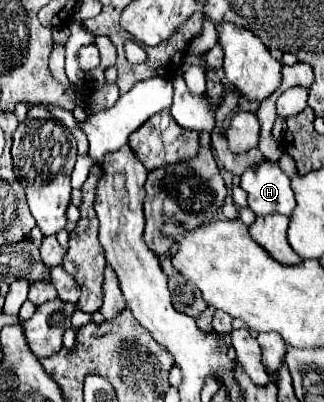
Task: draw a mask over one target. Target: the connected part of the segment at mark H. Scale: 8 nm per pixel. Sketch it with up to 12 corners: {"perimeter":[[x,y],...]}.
{"perimeter":[[260,161],[240,177],[248,207],[264,217],[296,207],[278,161]]}

